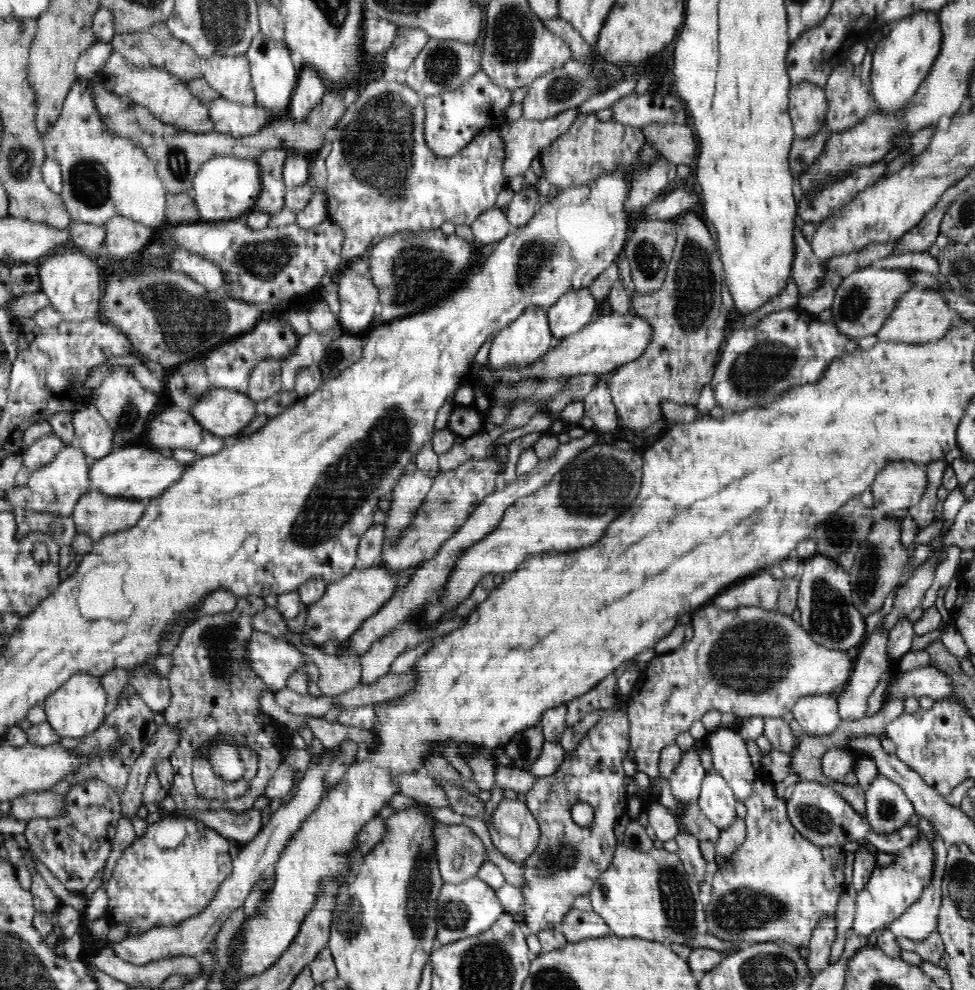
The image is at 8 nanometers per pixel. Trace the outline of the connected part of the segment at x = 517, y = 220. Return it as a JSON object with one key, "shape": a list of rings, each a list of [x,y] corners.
{"shape":[[[524,187],[520,192],[515,193],[510,204],[504,208],[512,229],[526,225],[536,214],[541,201],[542,198],[535,187]]]}

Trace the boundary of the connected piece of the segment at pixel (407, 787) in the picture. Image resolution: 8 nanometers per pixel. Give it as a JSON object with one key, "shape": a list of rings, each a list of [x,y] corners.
{"shape":[[[399,773],[395,775],[395,782],[399,786],[398,793],[413,799],[426,801],[438,808],[448,806],[448,796],[445,789],[423,773]]]}

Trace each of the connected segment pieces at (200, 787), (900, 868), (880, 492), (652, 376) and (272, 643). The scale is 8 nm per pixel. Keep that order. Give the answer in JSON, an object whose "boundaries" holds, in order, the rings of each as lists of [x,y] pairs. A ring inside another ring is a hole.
{"boundaries":[[[[240,743],[238,745],[240,745],[240,753],[242,753],[243,763],[246,764],[247,769],[247,774],[244,775],[240,783],[222,783],[210,771],[209,764],[205,764],[205,760],[194,758],[196,762],[193,762],[193,782],[200,798],[226,802],[227,800],[242,798],[248,790],[253,790],[253,786],[251,785],[258,774],[256,763],[252,759],[253,752],[248,750],[246,745]]],[[[921,824],[919,833],[908,845],[894,851],[895,861],[888,866],[876,866],[869,874],[868,881],[857,892],[855,899],[855,915],[852,930],[856,934],[870,935],[874,930],[884,929],[902,918],[904,911],[920,900],[926,886],[932,884],[935,870],[935,841],[929,830]]],[[[908,460],[886,464],[873,478],[869,489],[878,511],[902,510],[916,506],[926,490],[926,469]]],[[[694,212],[674,220],[677,240],[662,286],[648,295],[633,291],[631,312],[650,324],[650,344],[632,362],[620,365],[606,383],[620,424],[643,430],[664,418],[662,400],[696,406],[705,384],[711,382],[720,348],[727,338],[730,313],[722,305],[723,264],[704,218]]],[[[254,630],[247,652],[255,675],[271,690],[282,690],[297,671],[304,671],[309,682],[320,680],[318,666],[285,638]]]]}

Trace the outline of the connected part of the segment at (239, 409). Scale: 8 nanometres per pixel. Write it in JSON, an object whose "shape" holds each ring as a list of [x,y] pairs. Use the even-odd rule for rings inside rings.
{"shape":[[[211,388],[190,408],[189,414],[204,430],[235,438],[256,416],[256,403],[240,392]]]}

